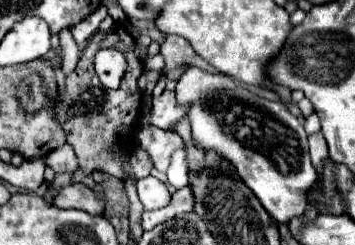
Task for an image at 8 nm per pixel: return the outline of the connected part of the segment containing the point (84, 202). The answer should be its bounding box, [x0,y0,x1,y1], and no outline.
[55,184,105,216]

